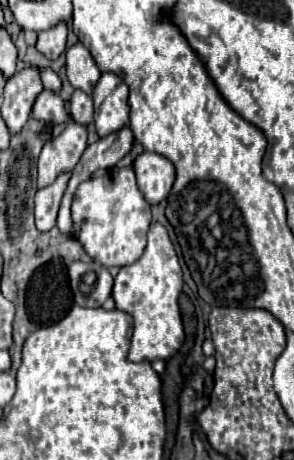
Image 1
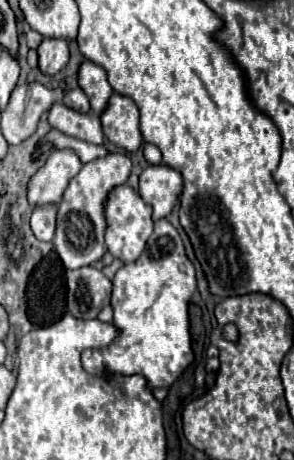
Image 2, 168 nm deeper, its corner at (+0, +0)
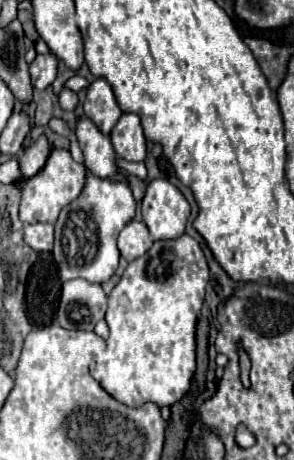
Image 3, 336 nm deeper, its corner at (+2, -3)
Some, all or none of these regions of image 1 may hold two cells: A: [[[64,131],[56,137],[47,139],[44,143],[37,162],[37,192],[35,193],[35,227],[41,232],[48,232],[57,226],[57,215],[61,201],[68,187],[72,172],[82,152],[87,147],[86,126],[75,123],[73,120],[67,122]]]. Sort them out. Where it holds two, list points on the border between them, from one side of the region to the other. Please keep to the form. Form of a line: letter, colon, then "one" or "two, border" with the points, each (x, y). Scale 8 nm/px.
A: two, border (70, 171), (64, 170), (50, 184), (39, 188)

